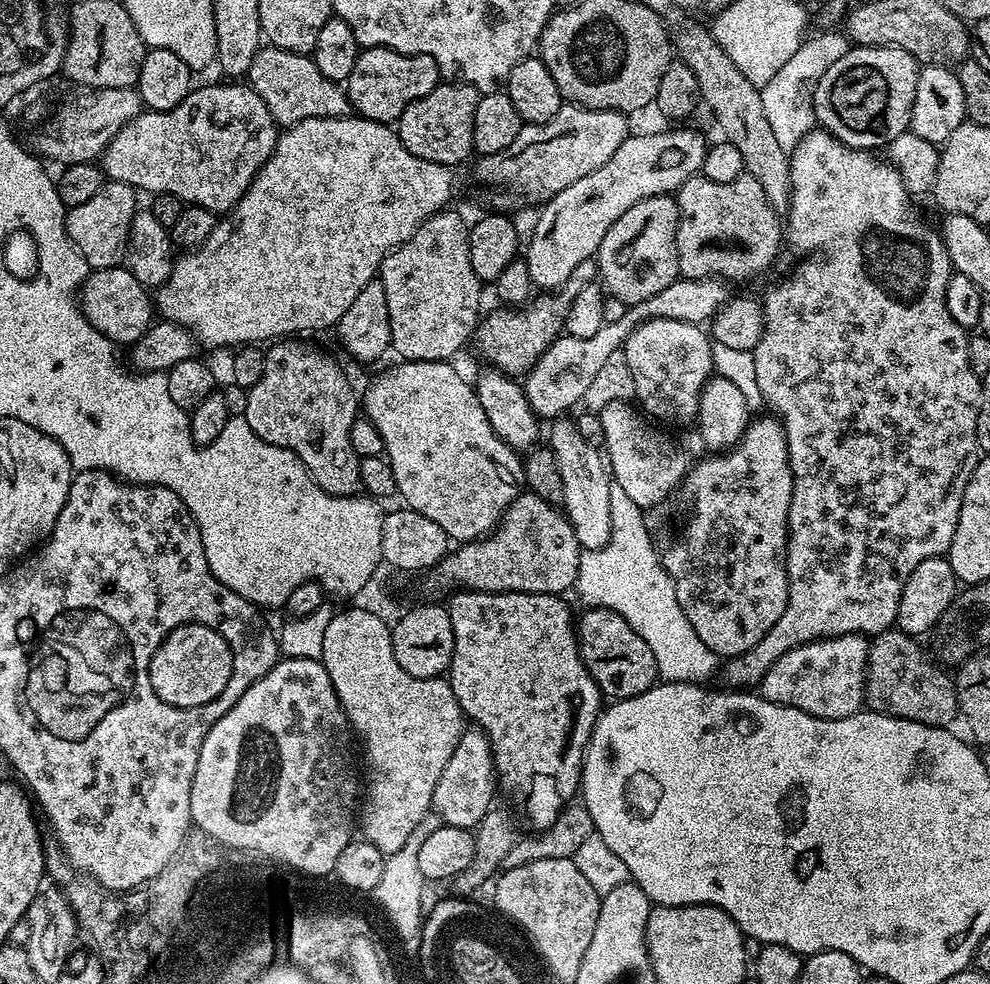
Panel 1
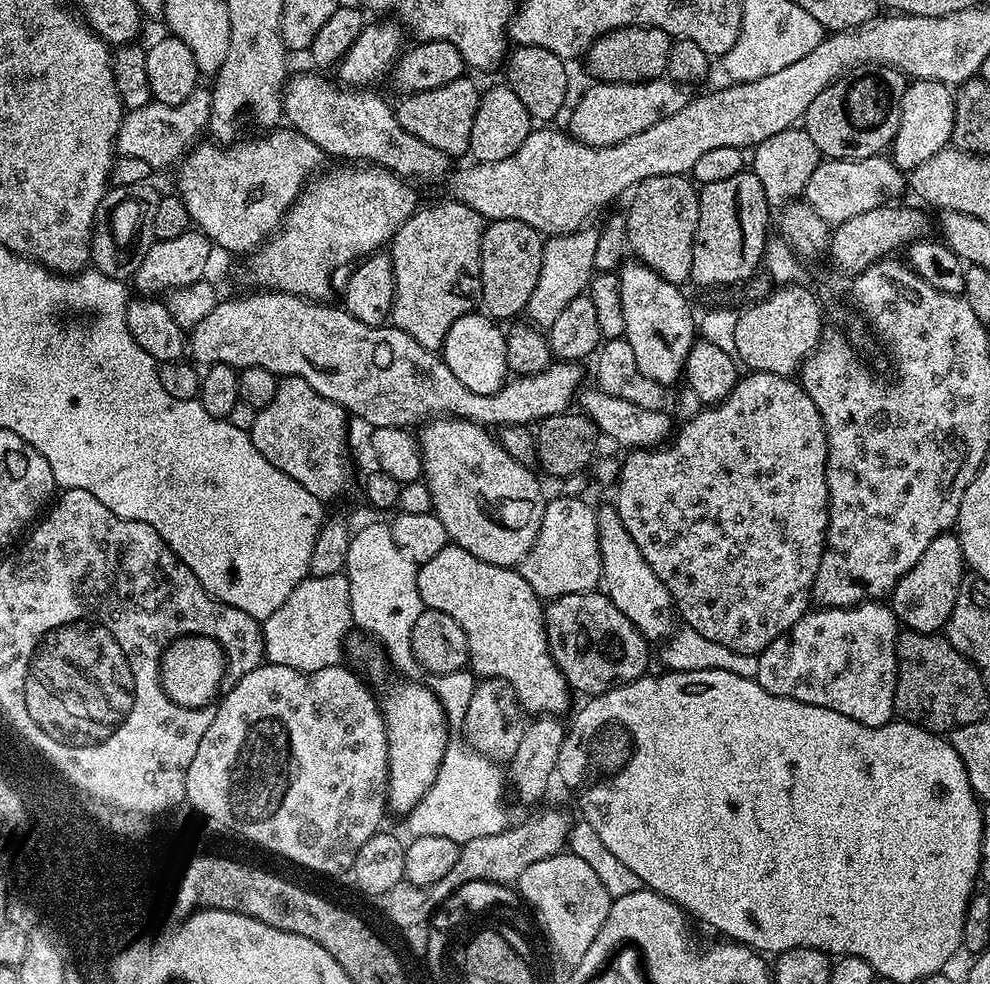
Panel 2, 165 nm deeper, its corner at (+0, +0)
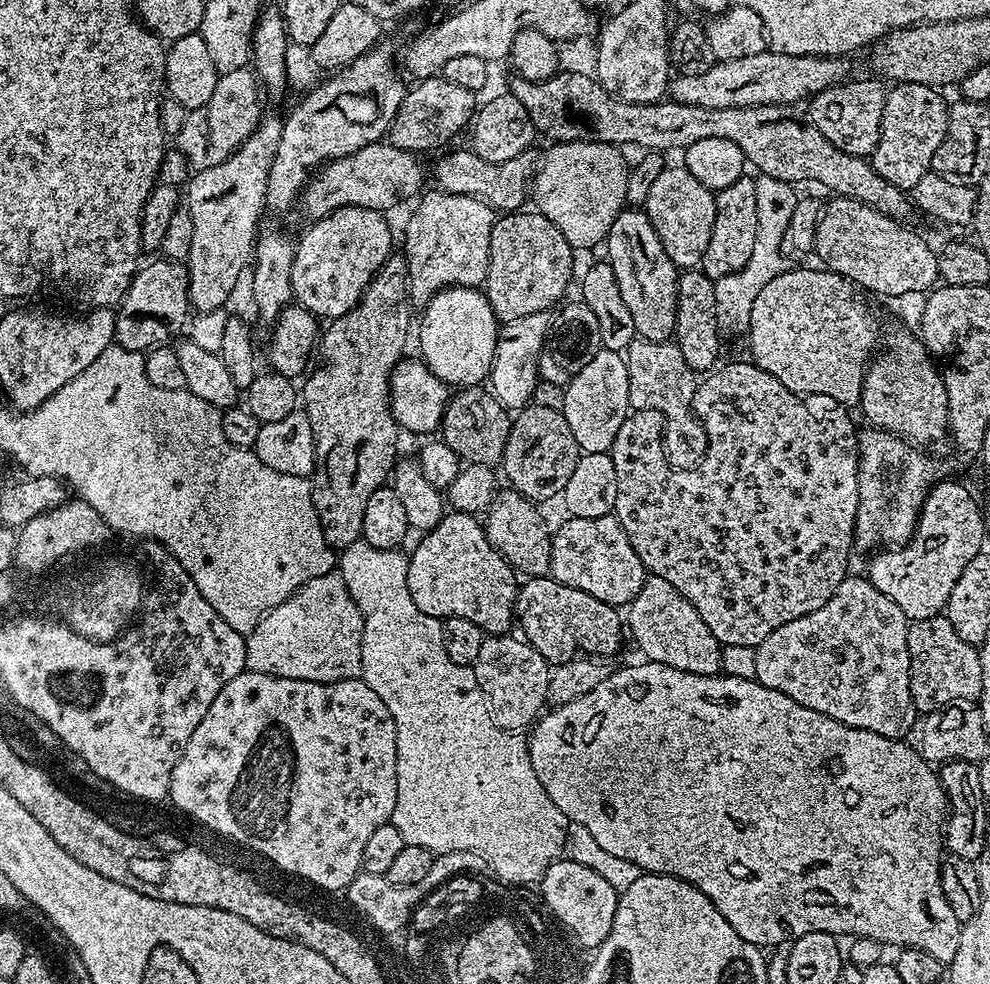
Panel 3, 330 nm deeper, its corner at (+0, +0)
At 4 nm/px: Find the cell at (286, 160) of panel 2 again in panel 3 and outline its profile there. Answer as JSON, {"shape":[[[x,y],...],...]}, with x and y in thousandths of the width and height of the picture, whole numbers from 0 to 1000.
{"shape":[[[391,144],[366,148],[366,152],[349,161],[332,163],[326,168],[307,188],[301,211],[315,226],[349,209],[366,209],[370,213],[391,216],[392,211],[402,210],[407,203],[415,204],[425,198],[429,188],[427,189],[428,171],[424,168],[424,163],[421,155],[400,150]]]}

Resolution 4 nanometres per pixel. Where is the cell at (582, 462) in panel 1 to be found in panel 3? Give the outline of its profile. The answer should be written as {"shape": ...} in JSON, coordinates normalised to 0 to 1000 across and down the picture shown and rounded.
{"shape":[[[652,584],[644,608],[633,615],[632,638],[637,649],[638,646],[642,649],[652,672],[681,677],[681,681],[693,681],[697,685],[710,687],[721,687],[728,682],[729,655],[725,648],[717,644],[717,636],[709,632],[705,620],[701,620],[701,616],[697,616],[697,612],[693,612],[693,608],[689,608],[689,604],[685,604],[685,600],[673,591],[673,587]]]}

